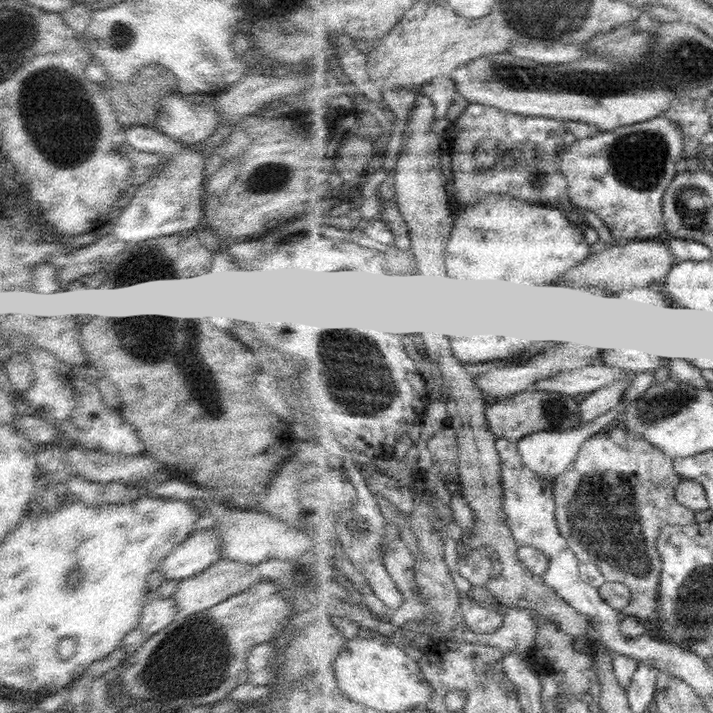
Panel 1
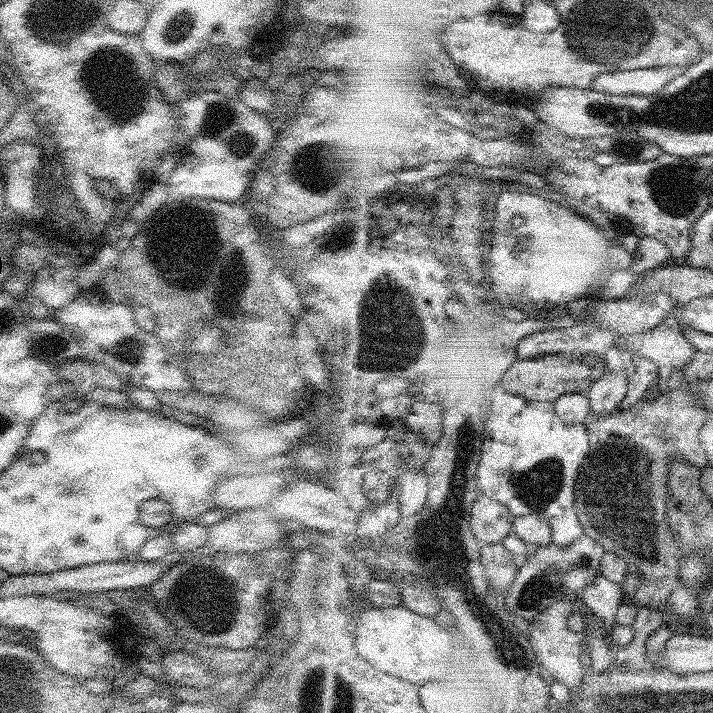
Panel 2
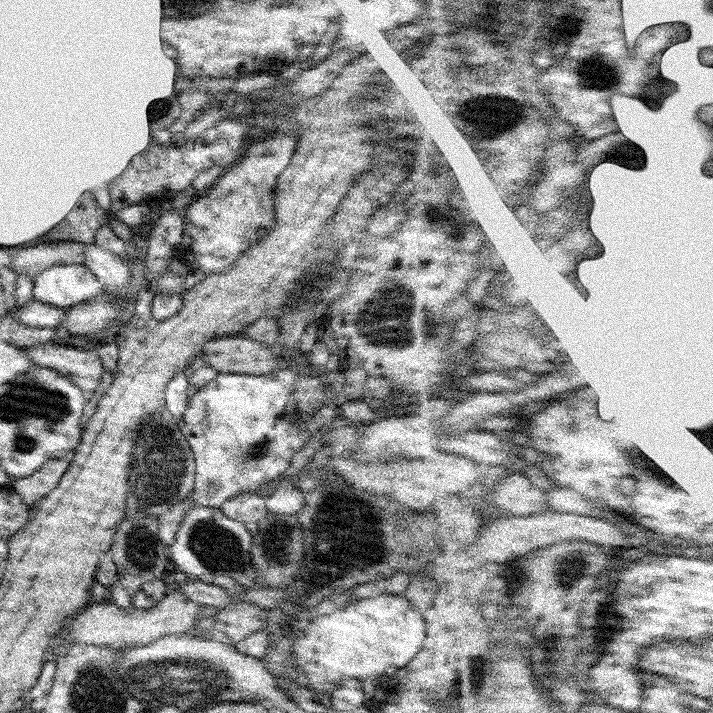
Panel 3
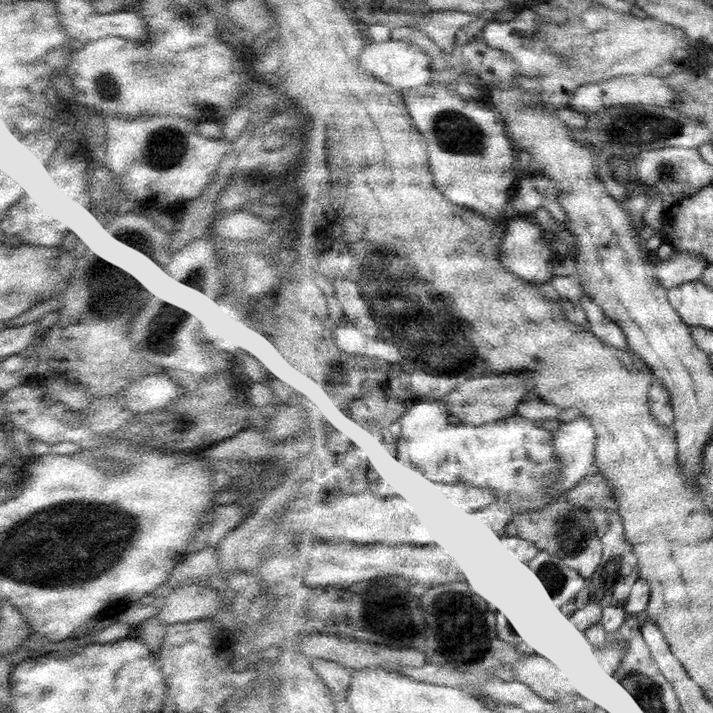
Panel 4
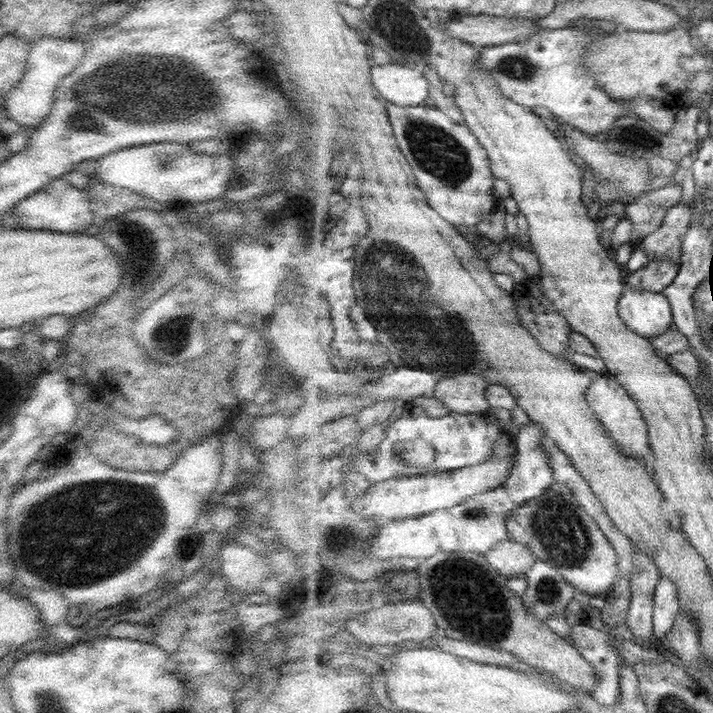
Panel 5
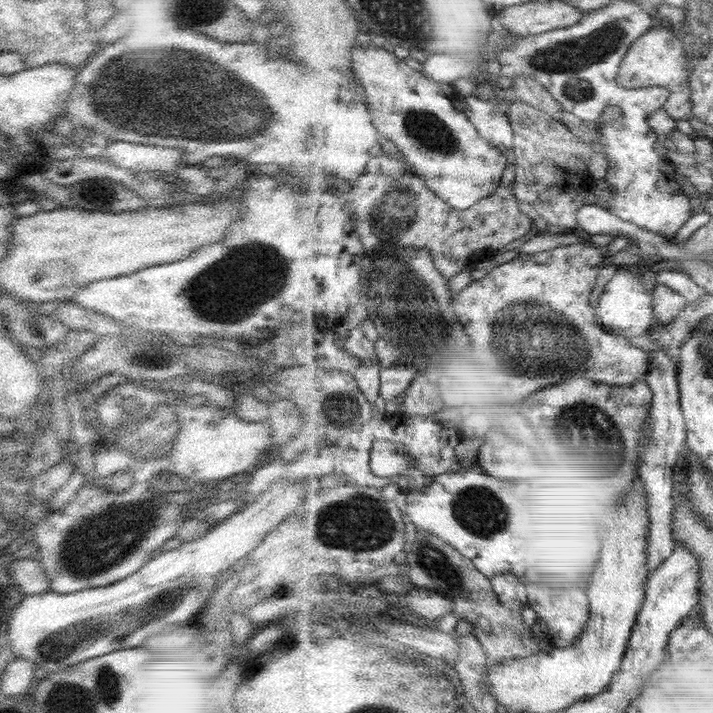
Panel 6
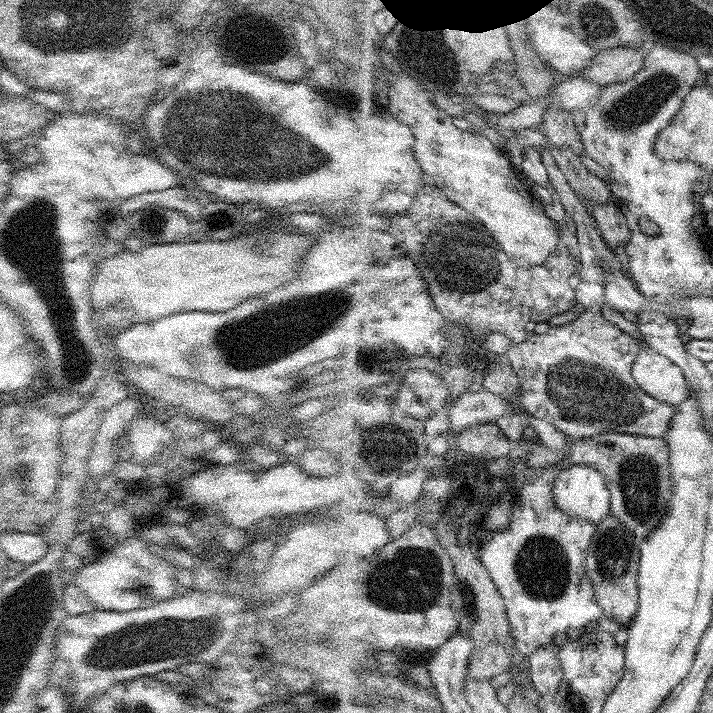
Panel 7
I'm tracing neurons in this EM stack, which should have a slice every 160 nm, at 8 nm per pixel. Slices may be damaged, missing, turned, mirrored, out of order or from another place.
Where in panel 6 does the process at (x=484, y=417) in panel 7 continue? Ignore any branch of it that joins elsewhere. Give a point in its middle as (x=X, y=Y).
(x=398, y=380)

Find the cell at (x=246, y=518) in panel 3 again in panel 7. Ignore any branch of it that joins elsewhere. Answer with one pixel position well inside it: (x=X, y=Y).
(x=545, y=668)

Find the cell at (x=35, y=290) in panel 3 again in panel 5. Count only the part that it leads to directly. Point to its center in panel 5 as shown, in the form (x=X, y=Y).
(x=648, y=314)

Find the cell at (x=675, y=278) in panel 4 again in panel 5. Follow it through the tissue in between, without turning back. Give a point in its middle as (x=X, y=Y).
(x=656, y=276)

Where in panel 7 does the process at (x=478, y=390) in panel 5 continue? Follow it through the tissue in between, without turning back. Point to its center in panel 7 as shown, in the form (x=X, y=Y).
(x=489, y=441)

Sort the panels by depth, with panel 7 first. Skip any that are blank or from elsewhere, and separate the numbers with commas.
7, 6, 5, 4, 3, 2, 1

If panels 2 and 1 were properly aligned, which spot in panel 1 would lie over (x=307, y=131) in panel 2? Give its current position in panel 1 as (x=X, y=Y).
(x=256, y=151)

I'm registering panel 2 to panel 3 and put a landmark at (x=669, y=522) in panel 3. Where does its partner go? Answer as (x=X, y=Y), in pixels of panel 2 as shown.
(x=109, y=552)

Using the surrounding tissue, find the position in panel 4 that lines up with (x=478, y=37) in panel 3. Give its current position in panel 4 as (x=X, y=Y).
(x=285, y=99)

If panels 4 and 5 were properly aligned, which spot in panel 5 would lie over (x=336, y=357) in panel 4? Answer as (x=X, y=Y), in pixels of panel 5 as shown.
(x=335, y=360)

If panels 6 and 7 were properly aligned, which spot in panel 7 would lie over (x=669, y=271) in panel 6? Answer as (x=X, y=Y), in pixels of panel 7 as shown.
(x=712, y=349)

